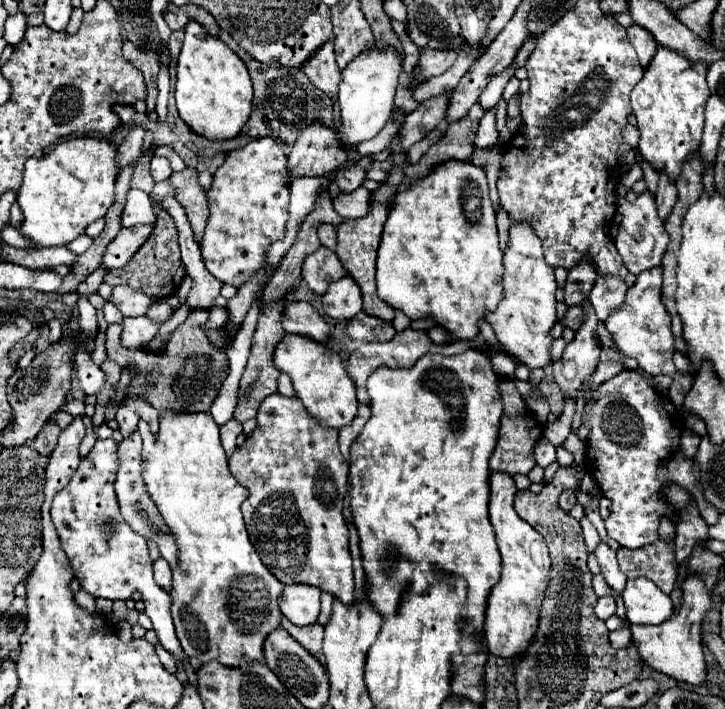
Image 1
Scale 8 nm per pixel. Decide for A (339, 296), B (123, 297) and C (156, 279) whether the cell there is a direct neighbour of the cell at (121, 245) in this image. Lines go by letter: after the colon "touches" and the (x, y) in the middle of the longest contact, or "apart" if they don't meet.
A: apart
B: apart
C: touches (136, 251)

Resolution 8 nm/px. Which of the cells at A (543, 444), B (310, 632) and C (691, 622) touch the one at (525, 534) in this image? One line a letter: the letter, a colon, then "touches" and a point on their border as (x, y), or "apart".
A: apart
B: apart
C: apart

